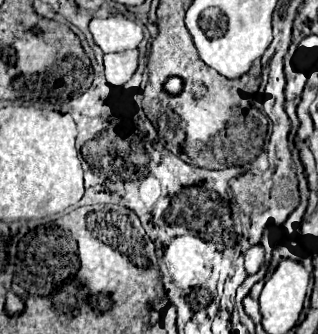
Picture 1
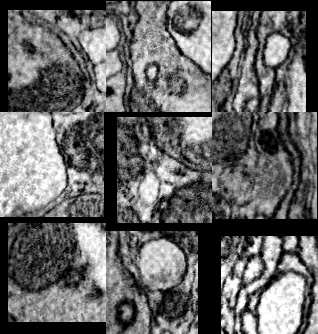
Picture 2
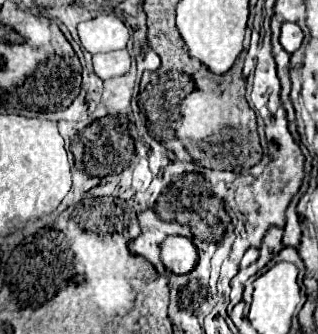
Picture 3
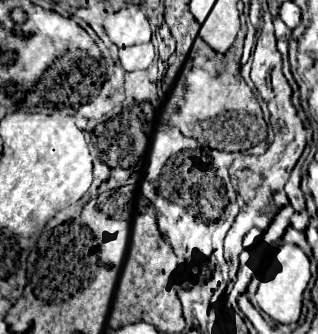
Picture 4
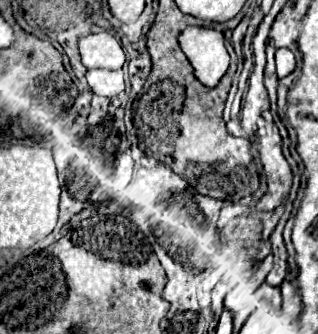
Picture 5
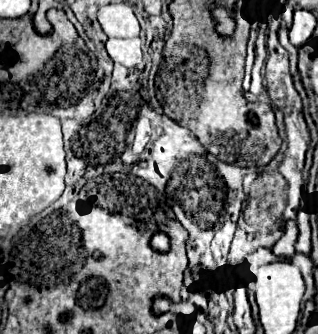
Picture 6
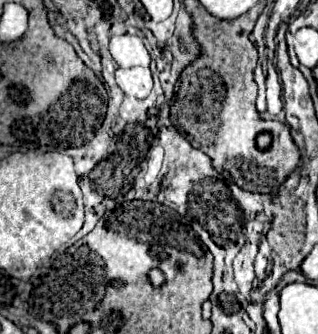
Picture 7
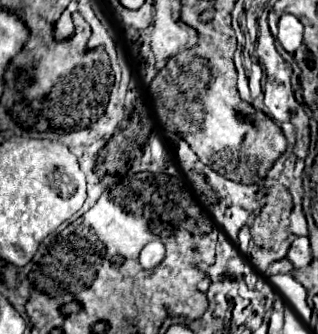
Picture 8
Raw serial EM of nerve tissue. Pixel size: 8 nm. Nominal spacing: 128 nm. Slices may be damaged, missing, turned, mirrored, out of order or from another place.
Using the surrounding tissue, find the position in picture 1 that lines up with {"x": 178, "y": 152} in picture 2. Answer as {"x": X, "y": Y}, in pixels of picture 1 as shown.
{"x": 186, "y": 150}

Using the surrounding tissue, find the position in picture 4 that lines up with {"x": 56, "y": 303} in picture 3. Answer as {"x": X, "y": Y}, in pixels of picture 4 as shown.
{"x": 80, "y": 296}

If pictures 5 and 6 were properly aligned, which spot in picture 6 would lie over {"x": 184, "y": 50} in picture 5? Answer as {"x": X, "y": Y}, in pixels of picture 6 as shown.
{"x": 197, "y": 16}

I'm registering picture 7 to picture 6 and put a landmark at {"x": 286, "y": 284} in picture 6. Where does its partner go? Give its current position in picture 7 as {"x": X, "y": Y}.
{"x": 306, "y": 304}

